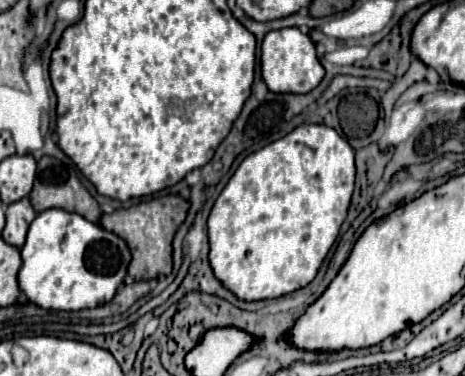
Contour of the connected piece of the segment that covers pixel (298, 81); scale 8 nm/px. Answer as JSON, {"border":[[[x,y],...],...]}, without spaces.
{"border":[[[296,27],[266,33],[260,53],[262,79],[274,93],[310,93],[324,77],[324,67],[318,61],[316,47],[308,35]]]}

